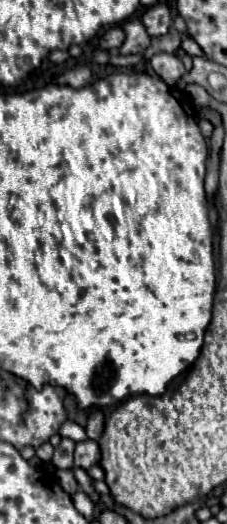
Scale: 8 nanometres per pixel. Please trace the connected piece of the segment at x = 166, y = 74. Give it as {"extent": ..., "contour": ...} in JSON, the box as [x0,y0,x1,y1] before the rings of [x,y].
{"extent":[151,52,185,86],"contour":[[[167,52],[155,54],[151,58],[151,66],[169,86],[175,86],[181,80],[181,76],[185,76],[185,68],[183,68],[181,60],[173,54],[167,54]]]}

